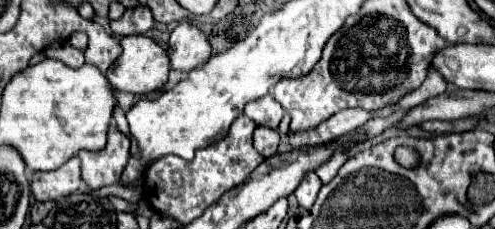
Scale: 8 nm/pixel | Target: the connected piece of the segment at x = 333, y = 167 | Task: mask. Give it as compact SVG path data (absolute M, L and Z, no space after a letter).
M345 151L333 153L331 159L327 159L325 163L321 163L321 165L315 169L315 173L319 173L319 179L321 179L323 183L329 183L329 181L337 175L339 167L341 167L345 161L347 161L347 153L345 153Z

